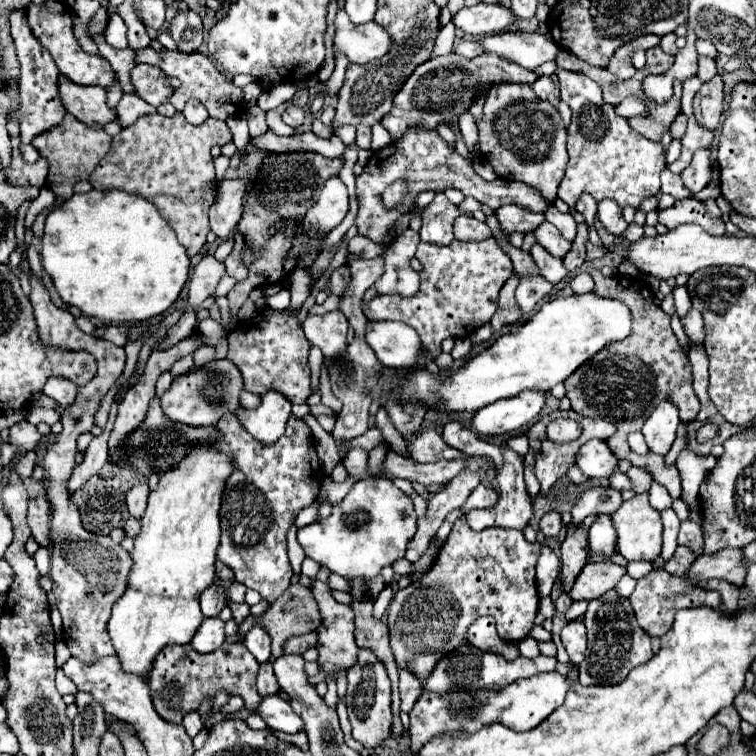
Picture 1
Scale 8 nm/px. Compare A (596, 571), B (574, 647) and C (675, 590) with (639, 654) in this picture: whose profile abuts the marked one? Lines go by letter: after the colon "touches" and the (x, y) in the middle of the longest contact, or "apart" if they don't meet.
A: touches (602, 594)
B: touches (587, 642)
C: touches (636, 618)

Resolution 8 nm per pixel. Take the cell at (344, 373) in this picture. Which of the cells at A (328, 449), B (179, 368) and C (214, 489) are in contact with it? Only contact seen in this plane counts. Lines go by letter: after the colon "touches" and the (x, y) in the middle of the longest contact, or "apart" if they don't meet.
A: touches (334, 439)
B: apart
C: apart

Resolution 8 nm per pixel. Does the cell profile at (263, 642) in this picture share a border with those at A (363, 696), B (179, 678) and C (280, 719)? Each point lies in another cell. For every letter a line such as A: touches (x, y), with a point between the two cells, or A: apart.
A: apart
B: touches (250, 652)
C: apart

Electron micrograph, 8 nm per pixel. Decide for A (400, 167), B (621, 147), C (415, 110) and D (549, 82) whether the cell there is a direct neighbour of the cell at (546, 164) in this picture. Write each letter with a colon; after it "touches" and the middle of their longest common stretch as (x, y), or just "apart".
A: touches (527, 185)
B: touches (566, 164)
C: touches (509, 82)
D: touches (540, 98)

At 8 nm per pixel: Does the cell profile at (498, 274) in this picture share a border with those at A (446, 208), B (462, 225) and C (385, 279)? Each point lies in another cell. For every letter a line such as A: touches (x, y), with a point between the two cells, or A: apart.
A: touches (437, 243)
B: touches (472, 240)
C: touches (404, 296)

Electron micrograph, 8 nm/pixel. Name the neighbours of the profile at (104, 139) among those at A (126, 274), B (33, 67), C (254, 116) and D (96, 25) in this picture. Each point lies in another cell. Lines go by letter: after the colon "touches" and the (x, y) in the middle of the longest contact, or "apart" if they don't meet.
A: touches (67, 199)
B: touches (50, 128)
C: apart
D: apart

